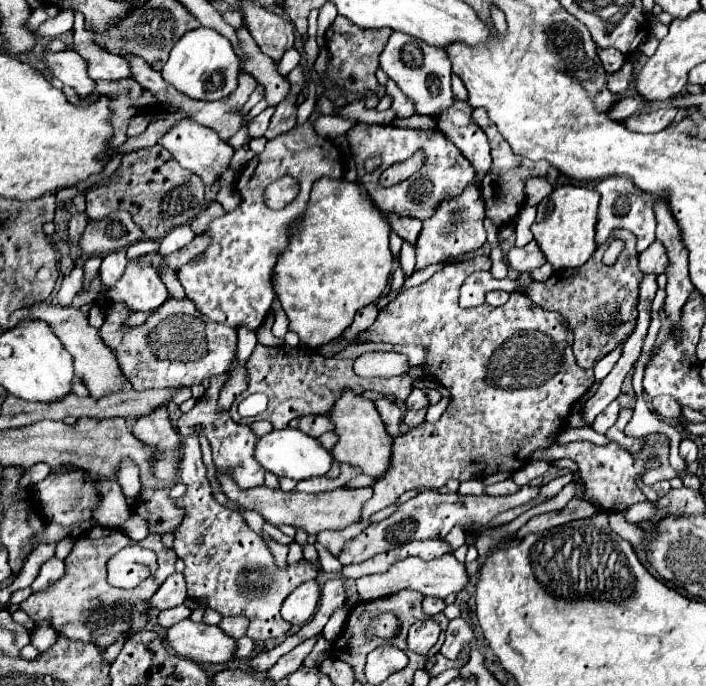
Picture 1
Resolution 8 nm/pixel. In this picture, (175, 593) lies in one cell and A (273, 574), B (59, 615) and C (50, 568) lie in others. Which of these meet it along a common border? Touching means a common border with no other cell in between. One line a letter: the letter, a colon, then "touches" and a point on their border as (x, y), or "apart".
A: touches (186, 586)
B: touches (159, 586)
C: apart

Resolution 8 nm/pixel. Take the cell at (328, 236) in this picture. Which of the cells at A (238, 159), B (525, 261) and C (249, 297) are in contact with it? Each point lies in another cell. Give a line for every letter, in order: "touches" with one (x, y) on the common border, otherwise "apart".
A: apart
B: apart
C: touches (297, 227)

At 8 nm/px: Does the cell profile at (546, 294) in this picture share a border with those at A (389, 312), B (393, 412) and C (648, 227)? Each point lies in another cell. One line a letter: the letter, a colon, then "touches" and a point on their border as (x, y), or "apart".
A: touches (564, 322)
B: apart
C: touches (626, 230)

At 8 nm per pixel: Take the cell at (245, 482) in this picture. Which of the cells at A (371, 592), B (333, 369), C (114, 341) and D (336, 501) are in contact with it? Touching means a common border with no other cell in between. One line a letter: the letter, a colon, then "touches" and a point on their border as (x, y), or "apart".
A: apart
B: touches (236, 422)
C: touches (216, 375)
D: touches (236, 483)

